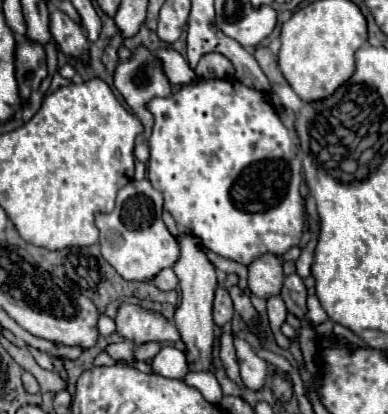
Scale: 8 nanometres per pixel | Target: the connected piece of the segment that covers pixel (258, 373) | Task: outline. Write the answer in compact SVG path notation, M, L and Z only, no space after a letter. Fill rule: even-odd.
M235 339L237 363L241 369L241 379L251 391L261 391L267 379L267 363L255 355L255 351L241 339Z

